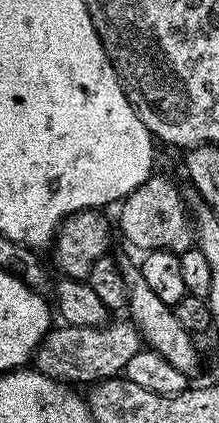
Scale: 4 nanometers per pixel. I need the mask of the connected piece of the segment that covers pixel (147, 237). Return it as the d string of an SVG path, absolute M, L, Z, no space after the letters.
M161 172L155 173L140 188L136 188L122 199L122 211L116 218L116 226L122 229L122 234L141 252L152 250L171 250L181 256L185 250L195 245L194 227L191 215L188 213L188 202L182 199L178 186L170 178L165 178Z

